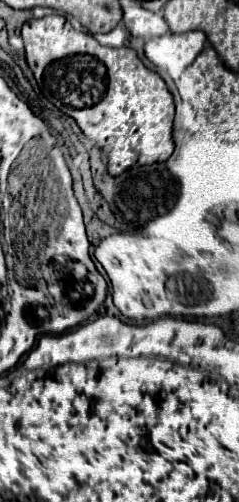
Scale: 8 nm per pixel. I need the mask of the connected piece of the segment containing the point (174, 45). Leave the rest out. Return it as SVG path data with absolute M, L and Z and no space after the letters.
M189 31L181 35L165 33L145 43L145 55L155 67L165 69L173 79L179 79L179 75L205 49L205 45L207 37L201 31Z

